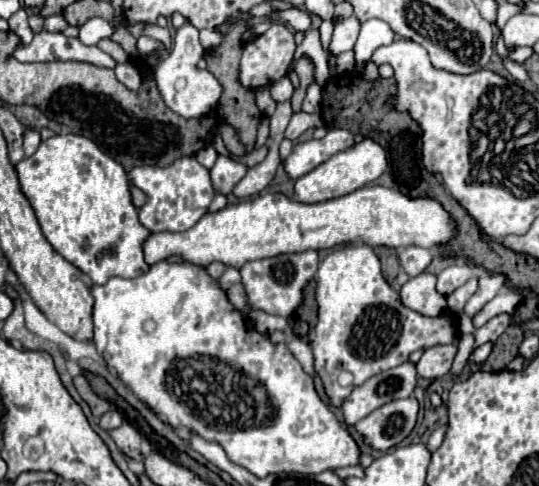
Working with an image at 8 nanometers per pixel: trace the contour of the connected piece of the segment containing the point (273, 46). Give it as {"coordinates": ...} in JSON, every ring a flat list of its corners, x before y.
{"coordinates":[[272,24,268,32,244,46,240,62,240,82,246,88,264,88,286,76,294,60,296,42,284,24]]}

